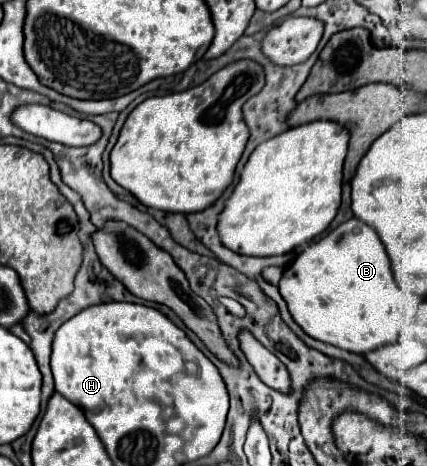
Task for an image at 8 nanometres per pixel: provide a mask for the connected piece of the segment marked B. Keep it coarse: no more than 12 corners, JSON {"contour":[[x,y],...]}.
{"contour":[[357,217],[311,243],[279,291],[317,341],[399,337],[403,295]]}

